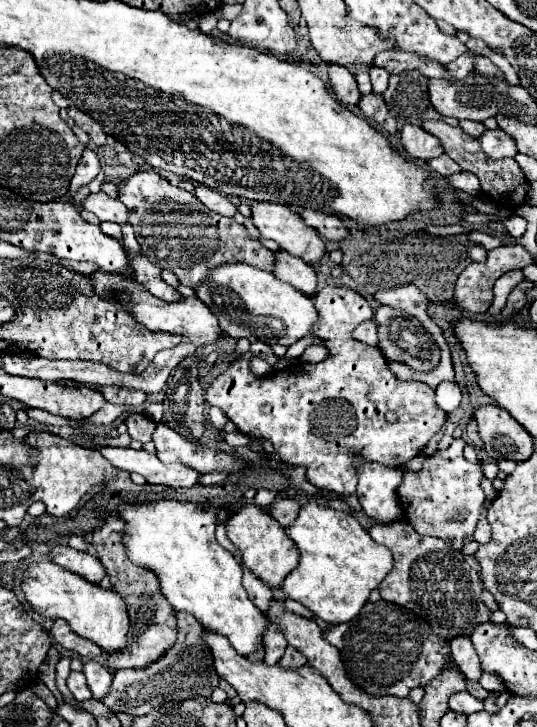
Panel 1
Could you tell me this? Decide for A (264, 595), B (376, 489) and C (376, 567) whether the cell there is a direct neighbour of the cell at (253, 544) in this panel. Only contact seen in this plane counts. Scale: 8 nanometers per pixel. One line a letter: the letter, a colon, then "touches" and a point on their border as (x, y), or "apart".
A: touches (259, 578)
B: apart
C: touches (297, 560)

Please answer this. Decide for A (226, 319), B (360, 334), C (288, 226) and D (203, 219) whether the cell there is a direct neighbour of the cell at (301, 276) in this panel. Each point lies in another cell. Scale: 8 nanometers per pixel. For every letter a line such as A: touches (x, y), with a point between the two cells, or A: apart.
A: touches (291, 285)
B: apart
C: touches (296, 256)
D: touches (273, 262)

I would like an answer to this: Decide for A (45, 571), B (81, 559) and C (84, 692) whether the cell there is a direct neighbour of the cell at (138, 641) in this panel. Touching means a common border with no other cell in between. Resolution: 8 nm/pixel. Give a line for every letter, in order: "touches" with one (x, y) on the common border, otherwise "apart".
A: touches (128, 622)
B: touches (100, 562)
C: apart

